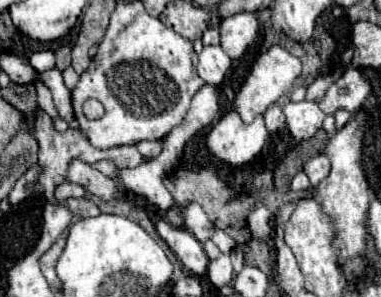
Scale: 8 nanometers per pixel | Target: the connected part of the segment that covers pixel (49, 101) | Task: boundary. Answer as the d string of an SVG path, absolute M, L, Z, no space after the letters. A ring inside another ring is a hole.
M39 78L33 82L33 86L35 86L35 90L37 90L37 104L39 104L51 118L57 118L57 110L55 110L55 104L53 104L53 98L51 98L49 88L47 88Z

